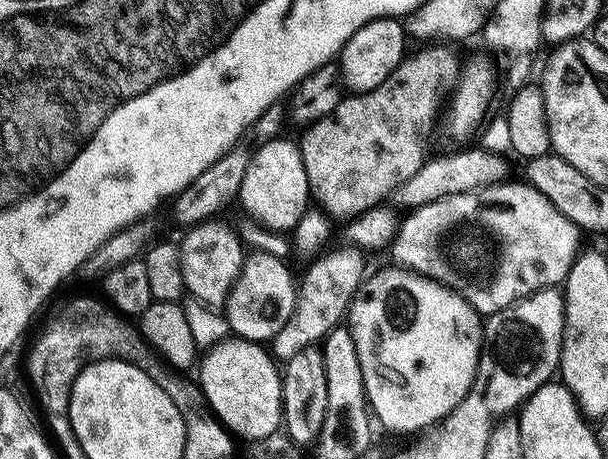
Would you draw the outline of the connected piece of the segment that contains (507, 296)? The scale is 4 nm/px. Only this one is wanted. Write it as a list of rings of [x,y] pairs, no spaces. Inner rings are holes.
[[[529,184],[522,185],[485,186],[474,192],[445,196],[410,211],[407,219],[404,217],[398,223],[389,253],[399,261],[396,263],[402,269],[448,286],[483,316],[497,313],[499,306],[514,307],[520,298],[526,298],[528,294],[558,287],[566,281],[581,250],[581,231],[564,214],[557,212],[545,196]]]

